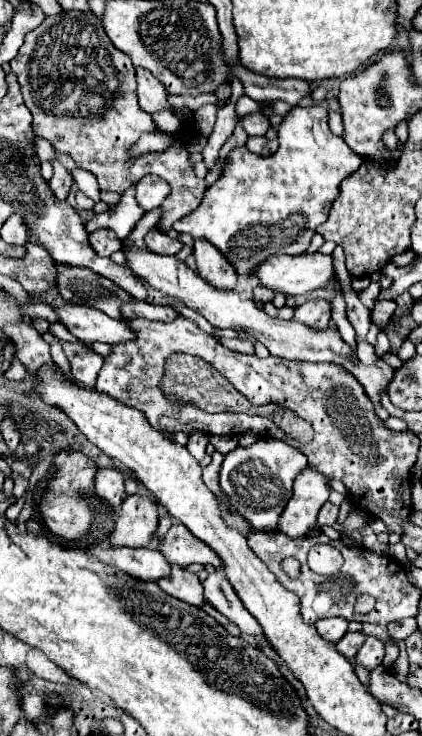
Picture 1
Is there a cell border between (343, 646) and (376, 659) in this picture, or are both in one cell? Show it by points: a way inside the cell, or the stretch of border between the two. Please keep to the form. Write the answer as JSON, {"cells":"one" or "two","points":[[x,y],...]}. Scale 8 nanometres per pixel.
{"cells":"two","points":[[351,661],[355,658],[355,655],[359,652],[359,649],[363,646],[363,643],[365,643],[368,637]]}

